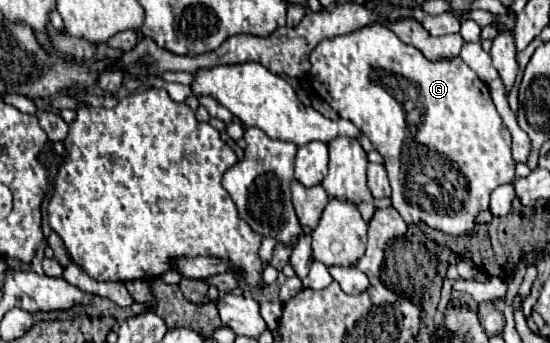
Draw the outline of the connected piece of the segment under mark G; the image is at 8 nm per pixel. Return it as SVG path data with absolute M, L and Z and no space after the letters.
M380 21L374 25L366 25L362 29L356 29L354 33L346 33L346 35L338 35L332 39L322 41L312 53L310 53L310 63L312 63L312 71L310 71L310 85L312 89L332 107L338 111L340 117L350 119L362 133L366 133L366 137L372 141L372 147L384 157L384 167L388 171L388 179L390 179L390 187L392 187L392 207L402 215L402 219L410 225L418 225L418 223L426 223L428 227L434 227L442 233L460 237L460 235L472 235L474 227L476 227L476 217L480 211L486 211L490 207L490 193L508 181L514 181L514 159L510 155L510 131L504 127L488 85L482 83L478 79L478 75L460 59L460 57L448 57L448 59L438 59L438 61L430 61L426 59L416 47L402 43L386 25L382 25Z

